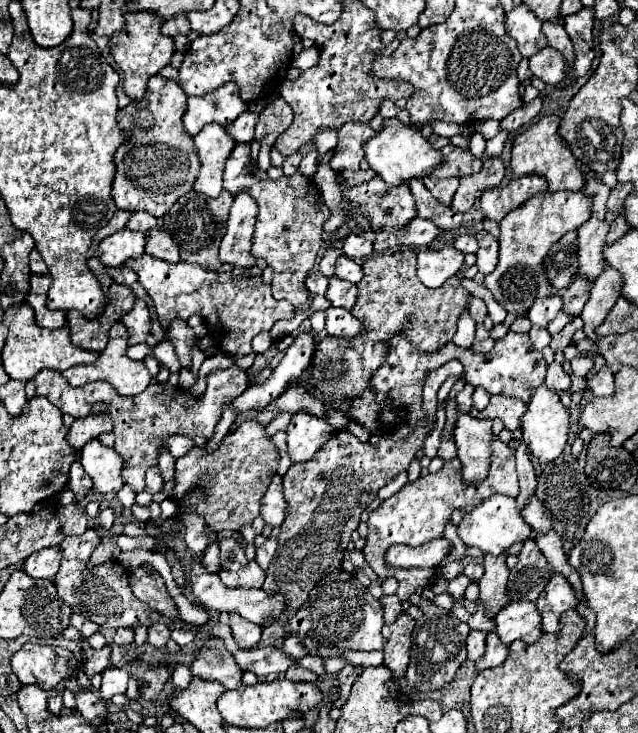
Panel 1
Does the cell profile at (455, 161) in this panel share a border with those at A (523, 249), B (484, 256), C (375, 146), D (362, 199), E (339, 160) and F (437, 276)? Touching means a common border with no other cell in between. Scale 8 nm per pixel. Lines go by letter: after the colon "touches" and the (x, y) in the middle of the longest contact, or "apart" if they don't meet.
A: apart
B: apart
C: touches (437, 167)
D: apart
E: apart
F: apart

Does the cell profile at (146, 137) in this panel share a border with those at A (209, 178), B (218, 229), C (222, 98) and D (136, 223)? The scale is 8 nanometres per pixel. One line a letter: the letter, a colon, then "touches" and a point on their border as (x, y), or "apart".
A: touches (199, 160)
B: touches (177, 201)
C: touches (183, 121)
D: touches (149, 213)

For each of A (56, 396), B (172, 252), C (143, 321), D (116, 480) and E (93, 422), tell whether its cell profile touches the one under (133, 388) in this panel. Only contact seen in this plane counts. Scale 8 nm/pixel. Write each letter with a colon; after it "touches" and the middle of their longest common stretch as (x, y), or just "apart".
A: touches (89, 383)
B: apart
C: touches (127, 331)
D: apart
E: apart

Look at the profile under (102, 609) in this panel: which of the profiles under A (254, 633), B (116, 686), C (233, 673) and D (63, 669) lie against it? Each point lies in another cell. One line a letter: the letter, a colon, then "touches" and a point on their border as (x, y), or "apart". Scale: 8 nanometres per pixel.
A: touches (231, 630)
B: apart
C: touches (218, 637)
D: apart

